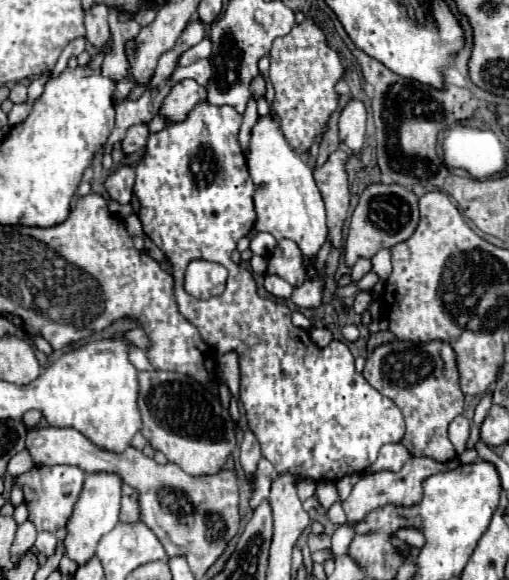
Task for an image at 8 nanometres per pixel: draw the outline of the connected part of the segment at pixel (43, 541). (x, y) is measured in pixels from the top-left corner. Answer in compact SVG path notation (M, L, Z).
M39 531L39 533L37 533L37 541L35 541L35 549L41 551L41 553L45 553L45 555L49 557L49 555L53 555L53 551L55 551L55 543L57 543L57 539L55 539L53 533L49 533L49 531Z

